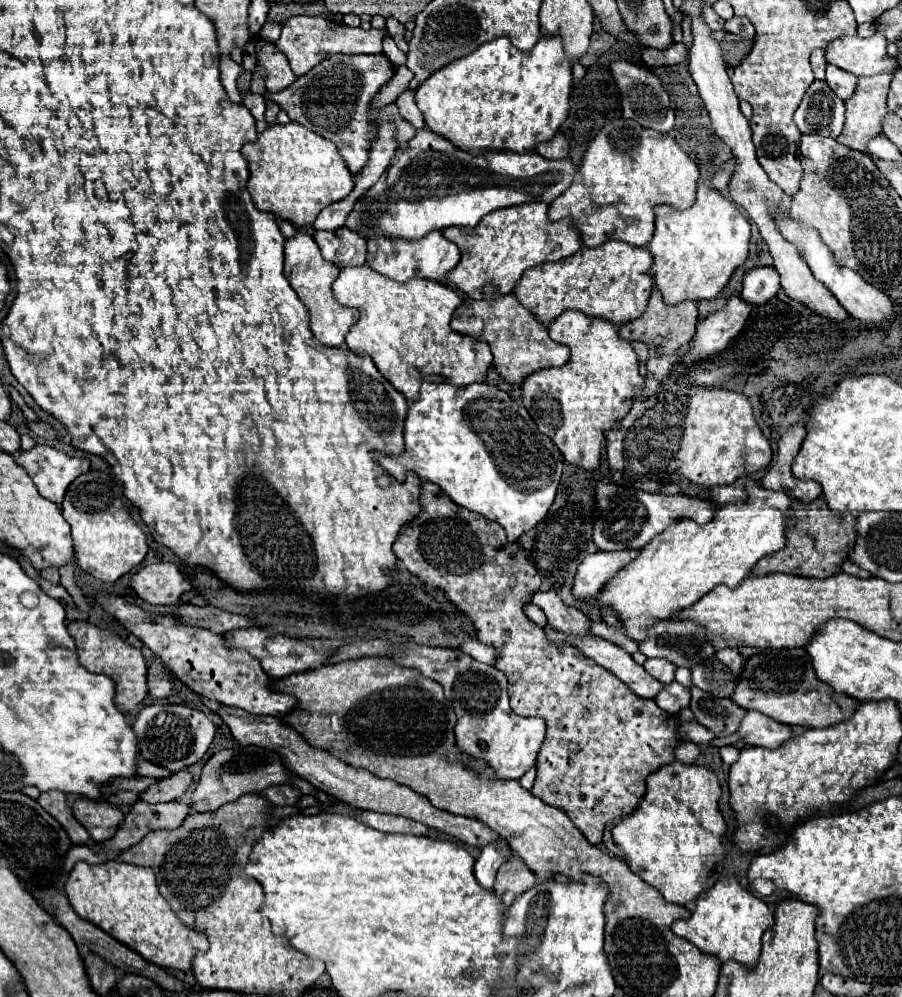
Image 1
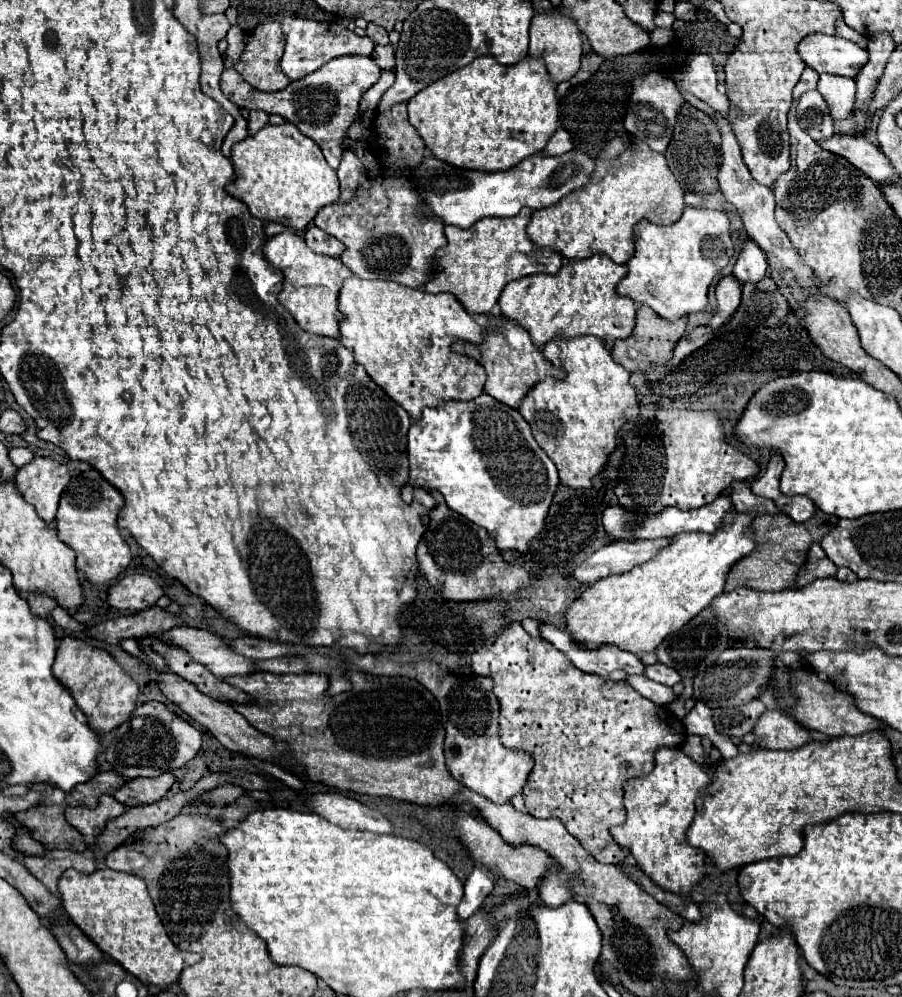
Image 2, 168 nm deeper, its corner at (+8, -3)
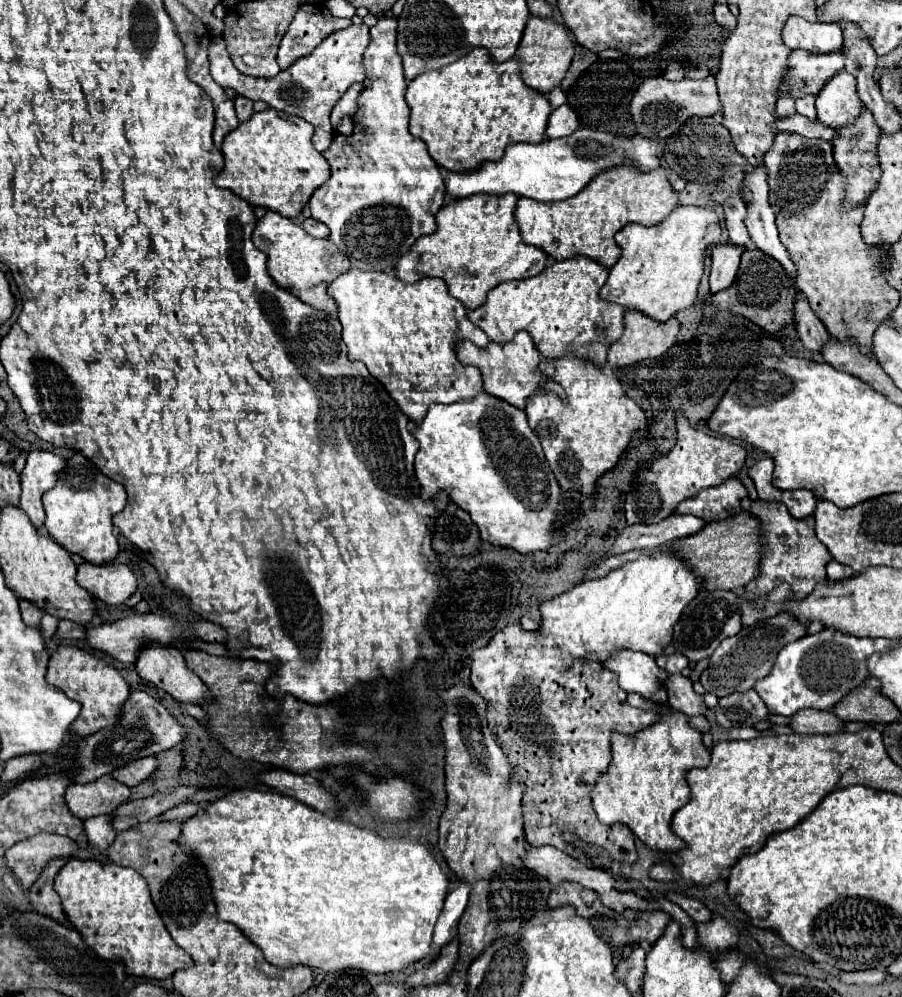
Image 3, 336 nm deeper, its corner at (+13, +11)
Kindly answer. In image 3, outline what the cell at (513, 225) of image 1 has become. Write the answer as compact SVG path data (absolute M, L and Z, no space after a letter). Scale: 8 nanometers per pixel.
M476 194L440 208L436 214L438 230L420 238L416 246L412 246L412 250L400 258L396 276L404 282L416 282L424 276L442 278L454 298L458 298L466 308L478 308L484 304L488 290L500 282L540 274L548 264L548 254L522 242L514 218L516 202L516 194Z

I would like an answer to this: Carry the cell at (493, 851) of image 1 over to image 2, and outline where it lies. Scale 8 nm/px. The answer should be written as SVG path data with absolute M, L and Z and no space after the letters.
M475 866L475 870L471 872L471 876L465 882L465 896L461 900L461 904L457 906L457 916L461 916L461 920L467 920L473 912L477 912L483 904L483 900L487 898L487 894L493 890L493 880L491 876Z

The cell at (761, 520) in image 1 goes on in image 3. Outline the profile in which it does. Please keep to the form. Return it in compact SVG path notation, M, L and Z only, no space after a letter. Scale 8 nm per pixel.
M658 548L652 554L642 554L610 570L604 578L584 580L568 592L542 602L540 632L552 636L560 652L568 658L602 662L616 648L658 656L672 640L672 628L682 610L694 600L700 588L702 578L678 550Z

